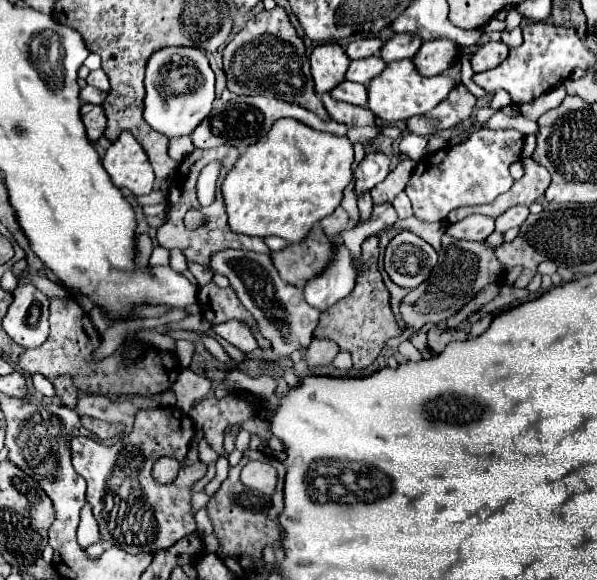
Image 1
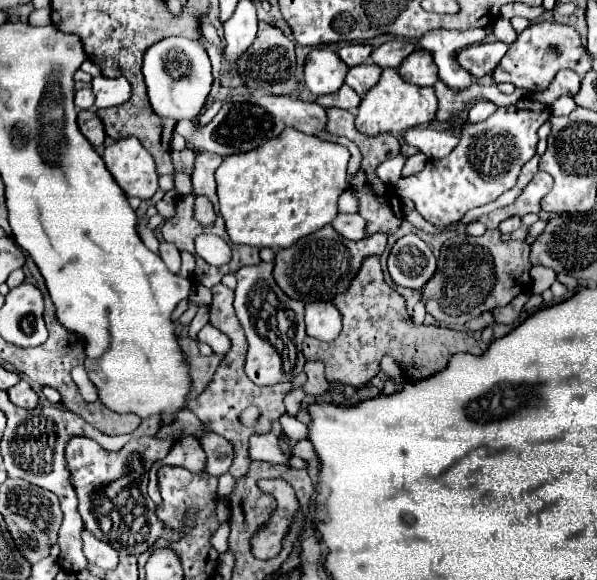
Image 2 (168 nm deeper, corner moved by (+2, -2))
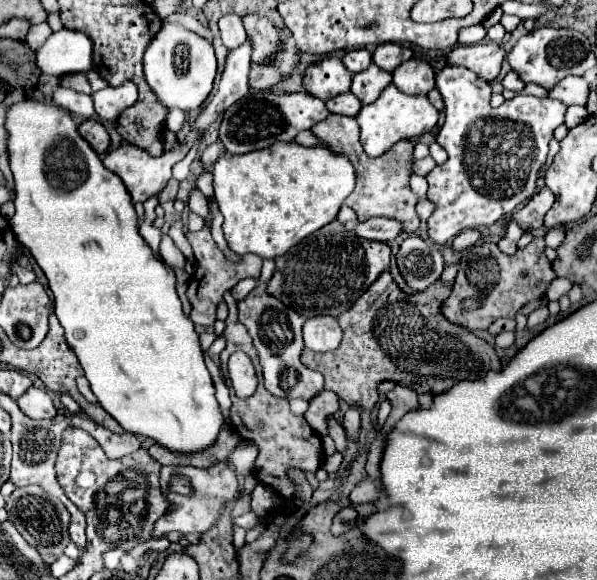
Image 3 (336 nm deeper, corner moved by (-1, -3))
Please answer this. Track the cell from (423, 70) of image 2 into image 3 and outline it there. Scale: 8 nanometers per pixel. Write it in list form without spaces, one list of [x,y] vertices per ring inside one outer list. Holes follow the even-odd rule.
[[[418,57],[402,63],[392,75],[394,75],[394,85],[406,95],[428,95],[436,87],[430,63]]]

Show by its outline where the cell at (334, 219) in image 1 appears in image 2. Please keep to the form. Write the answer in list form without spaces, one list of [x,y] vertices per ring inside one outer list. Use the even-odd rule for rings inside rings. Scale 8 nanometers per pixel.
[[[337,214],[337,218],[331,222],[331,226],[347,240],[361,240],[365,238],[363,226],[365,220],[359,214]]]

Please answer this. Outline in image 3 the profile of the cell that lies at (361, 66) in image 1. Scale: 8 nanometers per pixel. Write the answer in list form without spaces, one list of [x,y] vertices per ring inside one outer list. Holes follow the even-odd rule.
[[[374,63],[354,75],[352,79],[352,93],[362,101],[362,103],[372,103],[378,99],[378,95],[392,83],[392,73],[386,73],[382,69],[378,69]]]

